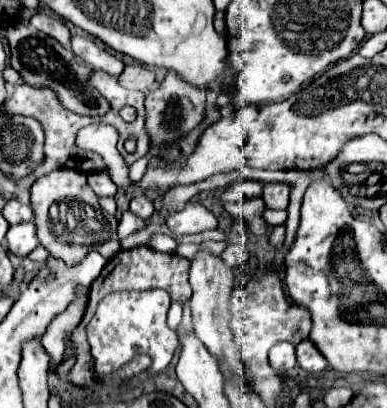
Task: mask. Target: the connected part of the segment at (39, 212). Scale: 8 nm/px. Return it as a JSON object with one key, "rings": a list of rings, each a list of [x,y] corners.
{"rings":[[[76,169],[52,171],[36,179],[30,193],[36,215],[36,237],[50,255],[60,257],[66,263],[76,263],[82,261],[82,257],[86,257],[90,251],[98,251],[106,259],[112,259],[122,249],[116,235],[118,219],[100,207],[96,193],[88,187],[86,173]]]}

